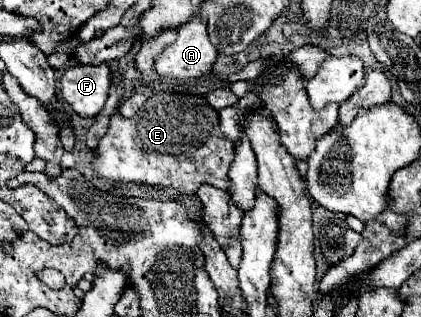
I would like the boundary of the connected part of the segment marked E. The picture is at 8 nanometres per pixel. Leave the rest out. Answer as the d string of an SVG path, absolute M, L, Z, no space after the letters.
M156 93L152 95L134 117L112 115L106 135L92 151L92 169L100 179L112 183L136 183L136 185L158 185L174 187L178 193L196 193L202 183L210 183L220 189L230 189L228 167L234 159L234 143L224 139L218 125L218 111L214 111L206 99L178 93Z

